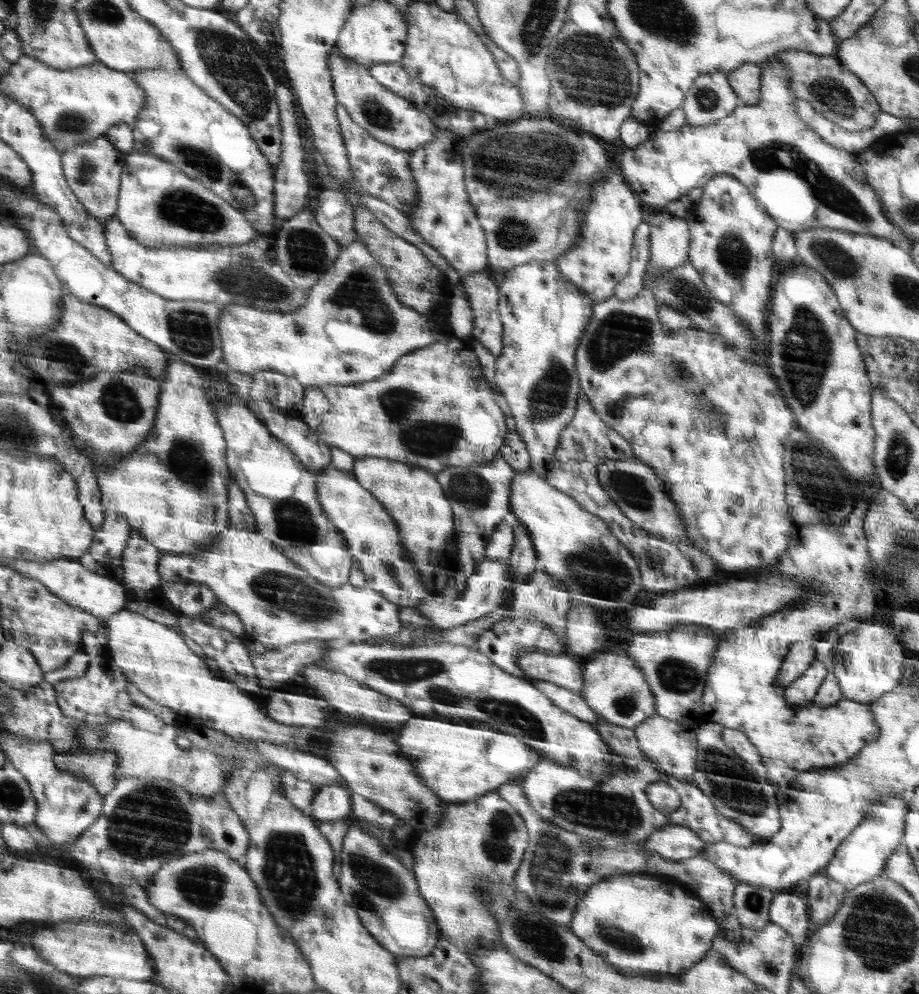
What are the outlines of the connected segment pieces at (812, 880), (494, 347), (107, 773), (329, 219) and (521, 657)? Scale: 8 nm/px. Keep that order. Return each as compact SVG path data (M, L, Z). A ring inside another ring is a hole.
M818 872L808 879L808 898L816 928L828 924L848 896L844 885Z
M485 270L460 277L457 285L464 288L473 312L474 328L470 340L478 340L494 356L500 357L504 341L504 323L498 310L500 286L488 277Z
M113 750L104 752L55 753L55 764L60 770L85 776L104 795L115 785L117 754Z
M335 187L324 188L321 192L316 219L321 229L342 246L352 242L356 236L352 202L344 191Z
M544 651L518 652L517 665L529 680L545 680L578 693L583 689L584 664L567 651L551 655Z

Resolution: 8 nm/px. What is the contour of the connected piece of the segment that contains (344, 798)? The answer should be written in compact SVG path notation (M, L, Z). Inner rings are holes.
M324 785L316 790L311 815L317 822L337 821L353 810L353 798L344 785Z

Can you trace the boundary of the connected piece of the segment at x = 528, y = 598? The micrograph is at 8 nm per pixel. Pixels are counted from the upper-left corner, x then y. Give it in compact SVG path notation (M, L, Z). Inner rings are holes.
M535 571L528 577L528 580L515 588L514 602L502 621L514 616L534 617L534 620L540 620L540 624L544 624L544 628L550 628L558 638L564 640L566 634L568 634L566 622L568 621L571 607L572 595L569 593L565 582L562 582L561 578L556 578L545 571Z

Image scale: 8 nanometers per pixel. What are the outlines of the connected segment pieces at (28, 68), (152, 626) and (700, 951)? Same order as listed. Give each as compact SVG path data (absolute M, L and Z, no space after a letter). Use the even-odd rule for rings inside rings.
M24 54L13 67L10 74L6 74L6 78L2 80L5 95L21 102L24 106L29 106L29 109L33 110L40 119L41 125L45 127L50 141L58 148L72 149L85 141L105 137L112 126L119 122L132 125L146 106L148 94L145 94L145 88L142 88L141 84L138 84L129 74L112 70L100 62L81 66L78 69L59 70L33 56Z
M120 609L108 619L109 649L117 663L140 692L154 702L173 708L201 726L223 732L234 738L265 740L304 752L318 753L322 731L318 727L286 726L274 722L258 706L255 696L242 691L220 675L210 664L188 648L184 639L168 626L153 622L141 614Z
M636 873L608 877L592 886L568 928L628 978L677 975L693 969L721 931L712 913L682 886L668 886L655 876Z

